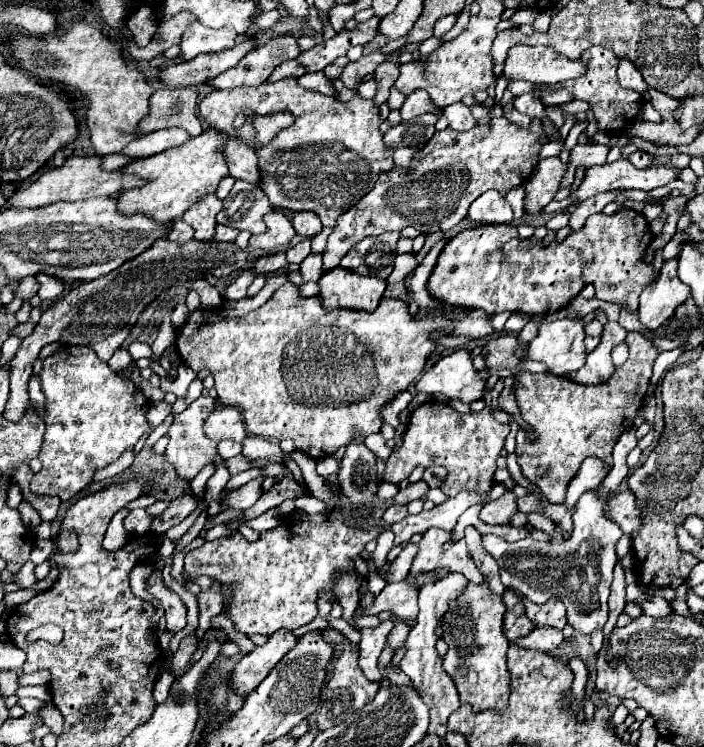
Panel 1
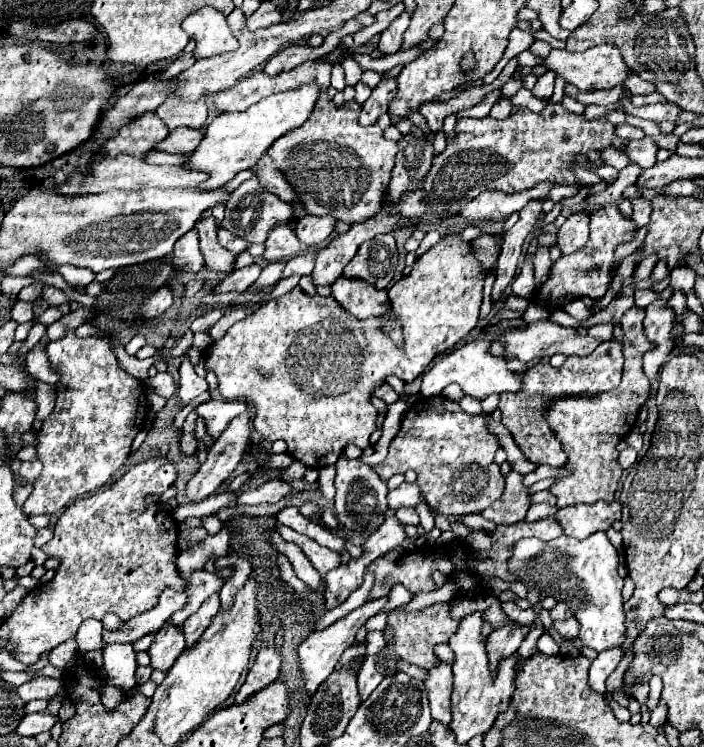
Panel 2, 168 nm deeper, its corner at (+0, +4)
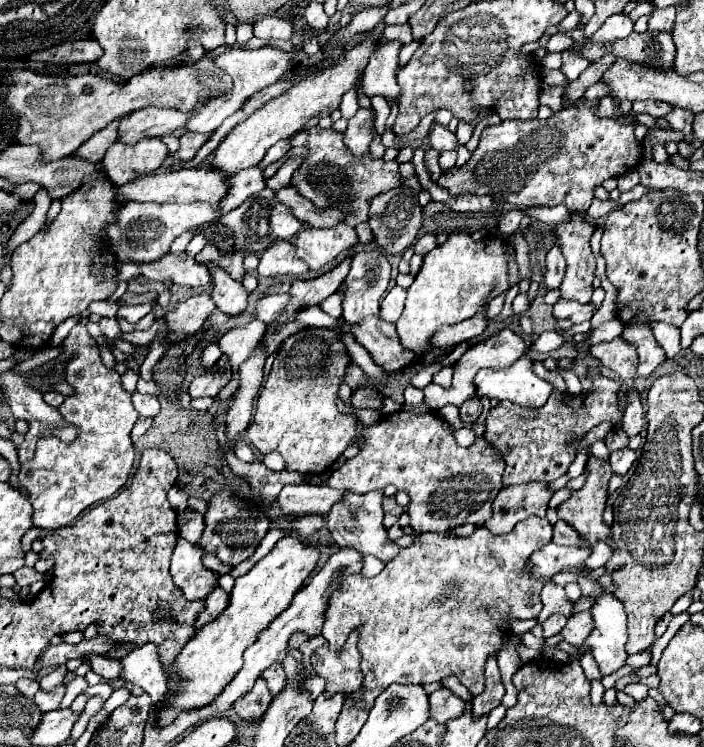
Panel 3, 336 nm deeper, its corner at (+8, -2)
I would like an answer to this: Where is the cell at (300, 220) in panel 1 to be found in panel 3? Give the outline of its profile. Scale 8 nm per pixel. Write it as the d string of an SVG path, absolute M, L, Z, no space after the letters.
M340 222L334 228L308 226L302 228L296 236L296 256L302 258L310 268L322 268L356 242L356 230L348 224Z

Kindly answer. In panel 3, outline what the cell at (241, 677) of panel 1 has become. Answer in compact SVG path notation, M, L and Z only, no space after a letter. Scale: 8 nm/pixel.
M260 676L254 688L248 694L244 694L240 700L234 702L234 708L238 716L244 720L258 720L266 712L270 702L272 702L272 694L266 686L266 680Z

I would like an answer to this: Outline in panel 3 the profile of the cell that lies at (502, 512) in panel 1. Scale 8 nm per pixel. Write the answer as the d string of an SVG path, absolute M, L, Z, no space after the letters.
M542 482L506 486L494 498L492 516L484 522L484 526L494 534L508 534L528 516L544 518L552 494L554 492Z

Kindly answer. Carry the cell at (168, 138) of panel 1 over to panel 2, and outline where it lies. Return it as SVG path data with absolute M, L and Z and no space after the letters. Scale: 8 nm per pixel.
M176 128L174 132L170 132L170 136L158 144L158 150L162 152L170 152L170 154L190 154L192 150L196 150L196 146L202 142L204 132L202 130L194 130L194 128Z

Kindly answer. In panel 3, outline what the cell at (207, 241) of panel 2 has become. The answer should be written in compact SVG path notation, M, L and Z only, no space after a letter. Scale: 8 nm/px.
M214 262L206 264L212 278L212 300L226 314L240 314L248 308L248 292L244 286L230 278L230 274Z

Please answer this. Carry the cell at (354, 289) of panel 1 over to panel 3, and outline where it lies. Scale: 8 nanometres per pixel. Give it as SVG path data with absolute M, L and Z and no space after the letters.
M366 316L360 320L360 324L348 324L346 320L338 318L338 324L342 332L350 332L356 342L372 354L374 362L388 372L400 370L404 364L408 364L408 360L412 360L412 354L406 352L398 340L396 326L382 320L382 316Z

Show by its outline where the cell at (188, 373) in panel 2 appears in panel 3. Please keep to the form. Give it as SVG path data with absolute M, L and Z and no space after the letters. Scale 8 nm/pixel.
M230 372L226 374L204 374L204 376L198 376L192 380L188 392L192 398L198 398L198 396L216 396L224 386L226 382L230 380Z

